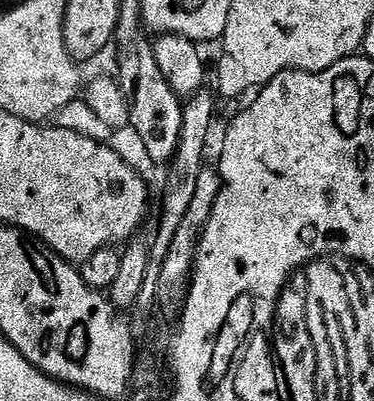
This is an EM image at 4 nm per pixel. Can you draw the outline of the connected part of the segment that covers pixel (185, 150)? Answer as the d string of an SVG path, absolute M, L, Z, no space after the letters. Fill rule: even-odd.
M202 89L196 95L188 96L183 107L183 129L179 137L177 154L171 163L173 172L169 175L169 196L161 205L161 228L157 231L157 240L152 240L151 243L151 259L157 265L165 262L167 249L171 249L171 241L175 238L175 232L179 230L183 216L187 214L187 209L191 206L191 200L195 198L195 181L199 181L199 173L206 162L205 142L209 139L209 126L213 123L214 92L210 91Z

